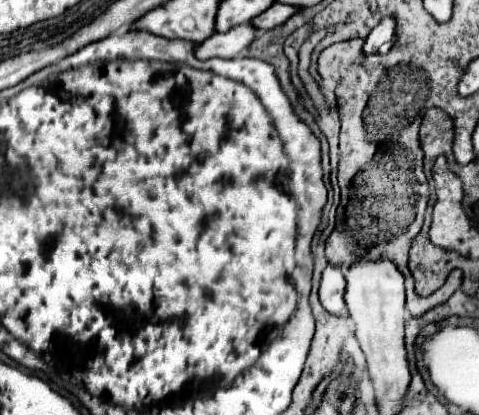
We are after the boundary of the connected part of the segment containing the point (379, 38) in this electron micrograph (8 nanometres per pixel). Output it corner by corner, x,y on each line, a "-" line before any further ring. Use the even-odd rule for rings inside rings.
383,16
379,20
379,24
367,36
365,46
363,46
363,52
365,54
375,54
377,52
377,46
381,46
383,42
393,40
393,36
395,36
395,16

